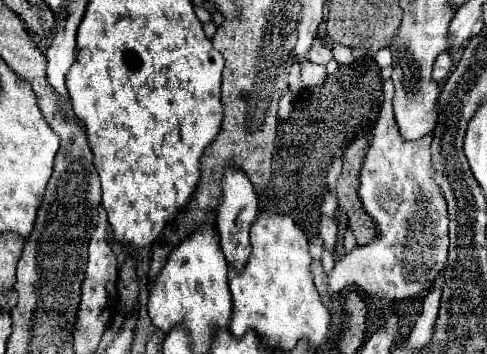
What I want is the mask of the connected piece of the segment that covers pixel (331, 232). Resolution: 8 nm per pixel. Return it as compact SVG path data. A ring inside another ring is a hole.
M323 216L321 224L319 224L319 236L323 240L323 248L325 250L333 250L333 244L337 242L337 224L333 218Z

